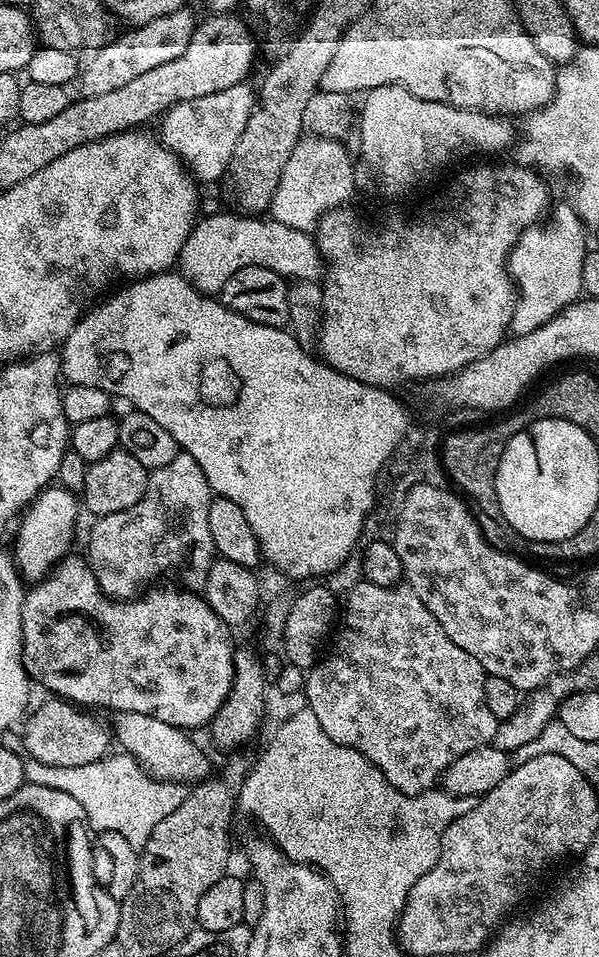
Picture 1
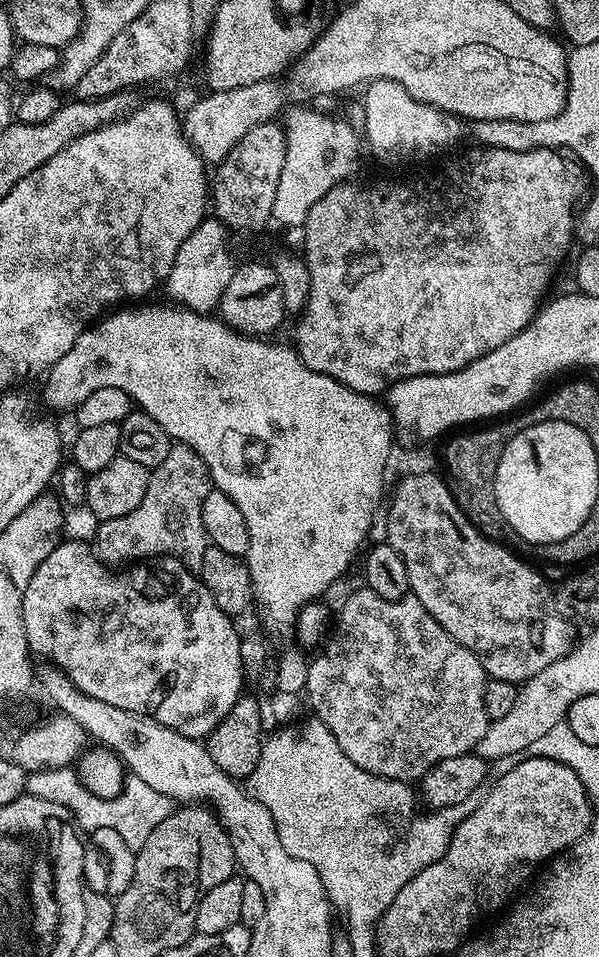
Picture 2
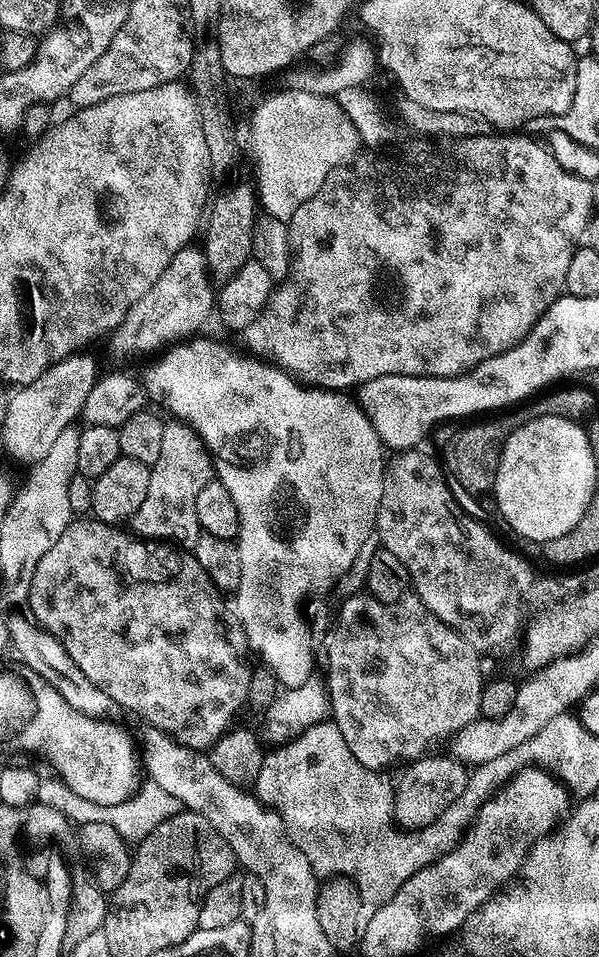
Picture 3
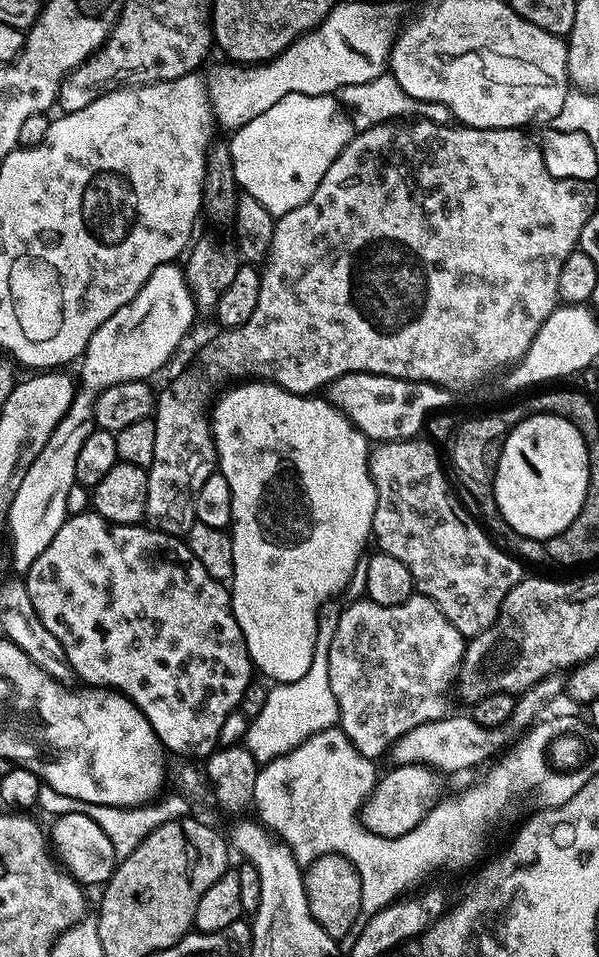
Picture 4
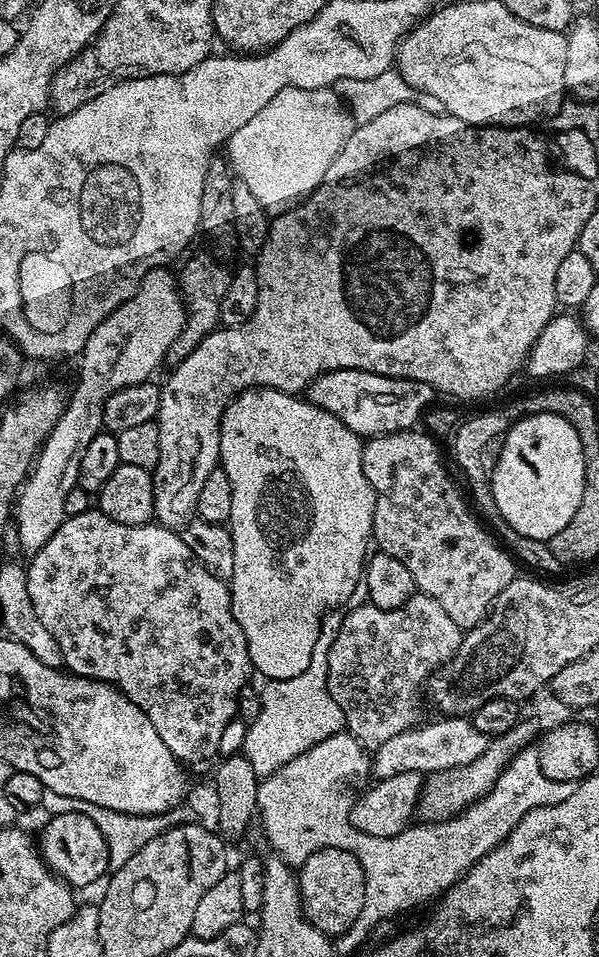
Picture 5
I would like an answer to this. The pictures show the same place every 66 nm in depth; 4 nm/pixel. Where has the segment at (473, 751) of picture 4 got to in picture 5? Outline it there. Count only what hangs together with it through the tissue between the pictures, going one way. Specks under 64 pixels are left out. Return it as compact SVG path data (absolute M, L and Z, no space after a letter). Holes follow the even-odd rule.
M443 717L426 726L414 726L402 734L396 734L380 748L375 749L372 760L382 766L382 779L412 771L431 774L466 765L485 752L489 737L478 730L467 717Z

